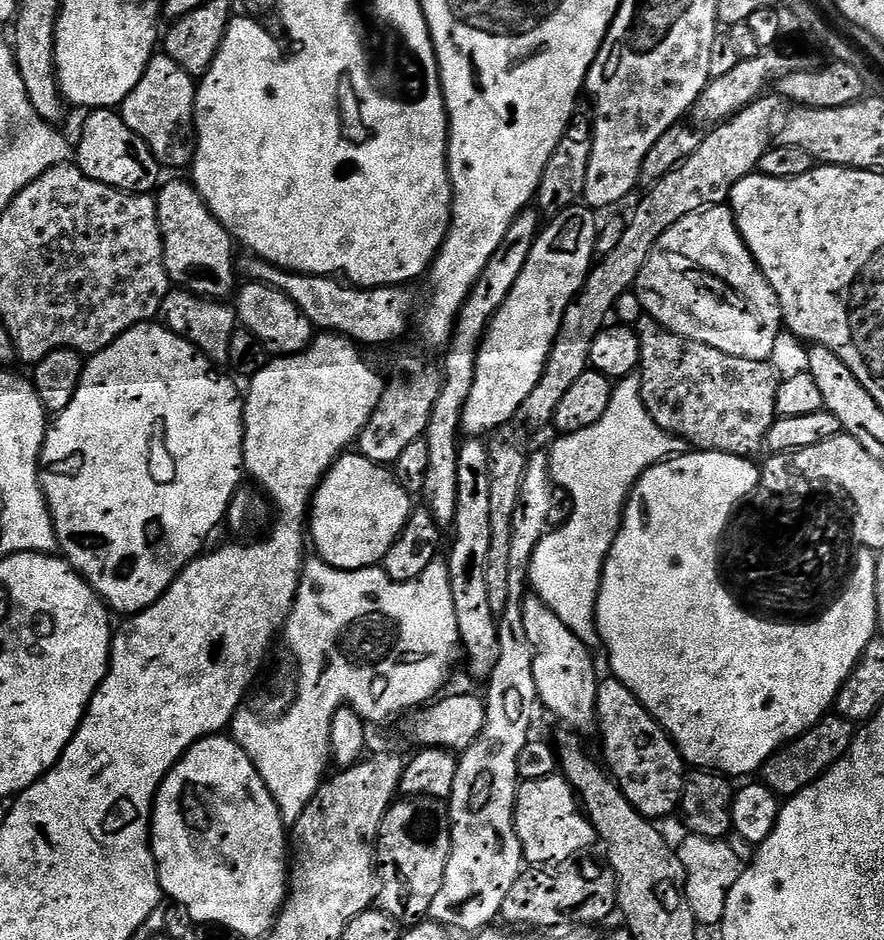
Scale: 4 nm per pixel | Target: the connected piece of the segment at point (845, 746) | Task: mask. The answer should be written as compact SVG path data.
M829 714L808 732L804 732L796 740L779 748L760 769L759 779L775 796L781 798L797 796L801 790L813 784L821 774L833 768L839 760L848 755L857 731L857 725L853 721Z

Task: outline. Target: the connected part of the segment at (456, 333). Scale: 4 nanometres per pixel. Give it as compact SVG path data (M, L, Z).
M525 210L518 214L518 218L514 218L510 230L506 230L506 238L502 242L500 251L488 263L482 278L476 283L476 288L470 292L468 301L462 306L452 331L452 343L447 345L443 353L445 354L444 364L442 363L444 385L438 394L438 402L428 423L426 439L430 446L430 470L426 470L426 486L422 493L423 503L436 519L436 523L441 526L447 524L452 526L456 522L458 454L462 443L464 407L470 398L470 390L474 390L476 355L484 341L488 323L492 321L494 314L498 314L510 290L514 290L514 282L518 282L518 274L522 274L522 266L526 266L526 258L530 258L530 250L534 246L536 237L540 235L541 227L542 216L539 211Z

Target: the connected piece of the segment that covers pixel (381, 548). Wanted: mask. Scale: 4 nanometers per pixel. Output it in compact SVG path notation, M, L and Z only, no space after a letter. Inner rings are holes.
M345 454L339 456L334 463L332 463L332 468L324 476L323 482L320 483L319 488L316 489L313 497L312 503L310 505L310 540L316 543L316 548L318 551L319 559L327 562L330 566L335 568L341 568L347 572L353 572L354 570L362 570L363 568L374 568L377 567L385 558L386 554L390 550L390 546L394 546L394 542L400 539L402 530L406 526L406 522L414 511L414 500L413 497L409 496L406 490L402 490L402 486L396 480L395 475L385 465L376 464L370 458L359 454Z

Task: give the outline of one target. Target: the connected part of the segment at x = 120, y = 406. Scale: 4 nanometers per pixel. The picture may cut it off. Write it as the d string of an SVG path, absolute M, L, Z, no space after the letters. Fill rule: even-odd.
M149 322L146 324L139 324L130 330L126 330L117 340L110 342L110 346L106 346L102 351L89 355L87 357L84 373L78 382L78 390L74 394L74 402L70 402L70 406L66 406L66 410L62 410L51 421L49 430L44 436L44 449L40 451L40 487L44 489L44 496L48 499L48 509L52 515L54 522L54 530L56 531L56 542L59 551L62 553L65 560L76 569L77 572L83 576L86 583L88 583L96 592L97 596L108 605L113 613L128 612L127 614L135 614L137 612L145 612L154 602L158 602L162 598L162 594L168 590L168 587L180 576L180 572L186 565L191 564L197 556L205 551L206 545L204 543L208 540L208 535L215 530L216 527L225 523L228 515L228 507L232 501L232 496L241 487L242 481L240 476L245 475L244 470L244 396L236 389L237 381L231 375L223 376L221 369L212 361L207 360L196 347L190 342L186 342L186 338L182 338L178 334L174 334L169 328L164 327L160 322Z

